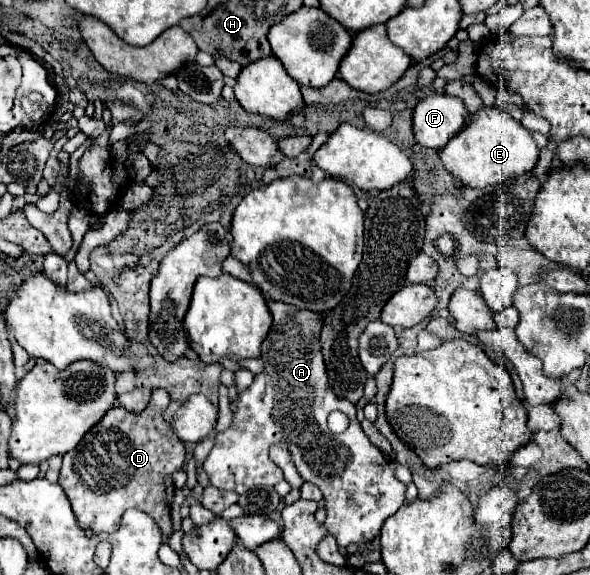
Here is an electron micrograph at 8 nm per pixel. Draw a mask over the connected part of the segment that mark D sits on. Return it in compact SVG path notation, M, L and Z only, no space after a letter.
M156 389L142 413L112 407L104 419L84 435L76 449L64 455L58 483L66 491L82 529L92 529L94 533L114 533L122 513L136 507L154 517L164 537L172 535L174 529L168 497L174 489L172 473L184 465L184 445L162 419L168 403L168 393Z

